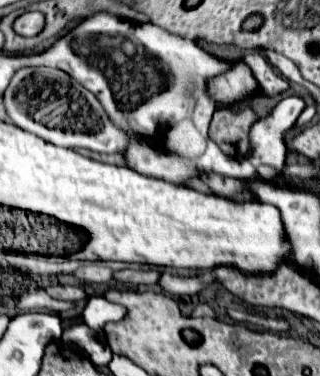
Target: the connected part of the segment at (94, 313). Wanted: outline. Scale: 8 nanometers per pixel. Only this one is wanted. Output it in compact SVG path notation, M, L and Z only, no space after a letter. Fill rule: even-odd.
M93 296L87 300L85 304L85 312L83 312L83 320L89 328L93 328L95 332L99 332L103 328L105 322L111 320L121 320L125 316L125 308L105 302L103 296Z

